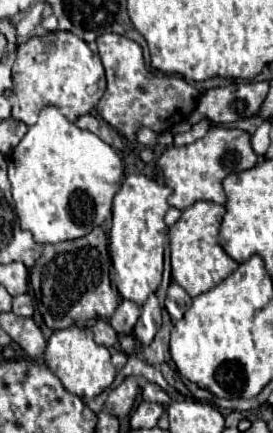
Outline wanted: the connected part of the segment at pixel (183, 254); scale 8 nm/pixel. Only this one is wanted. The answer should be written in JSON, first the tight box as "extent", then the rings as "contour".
{"extent":[169,202,239,296],"contour":[[[195,202],[185,208],[181,218],[169,228],[169,248],[171,248],[171,278],[181,288],[189,292],[189,296],[199,296],[211,288],[215,288],[221,280],[225,280],[239,264],[219,246],[219,226],[225,214],[225,206],[215,202]]]}

